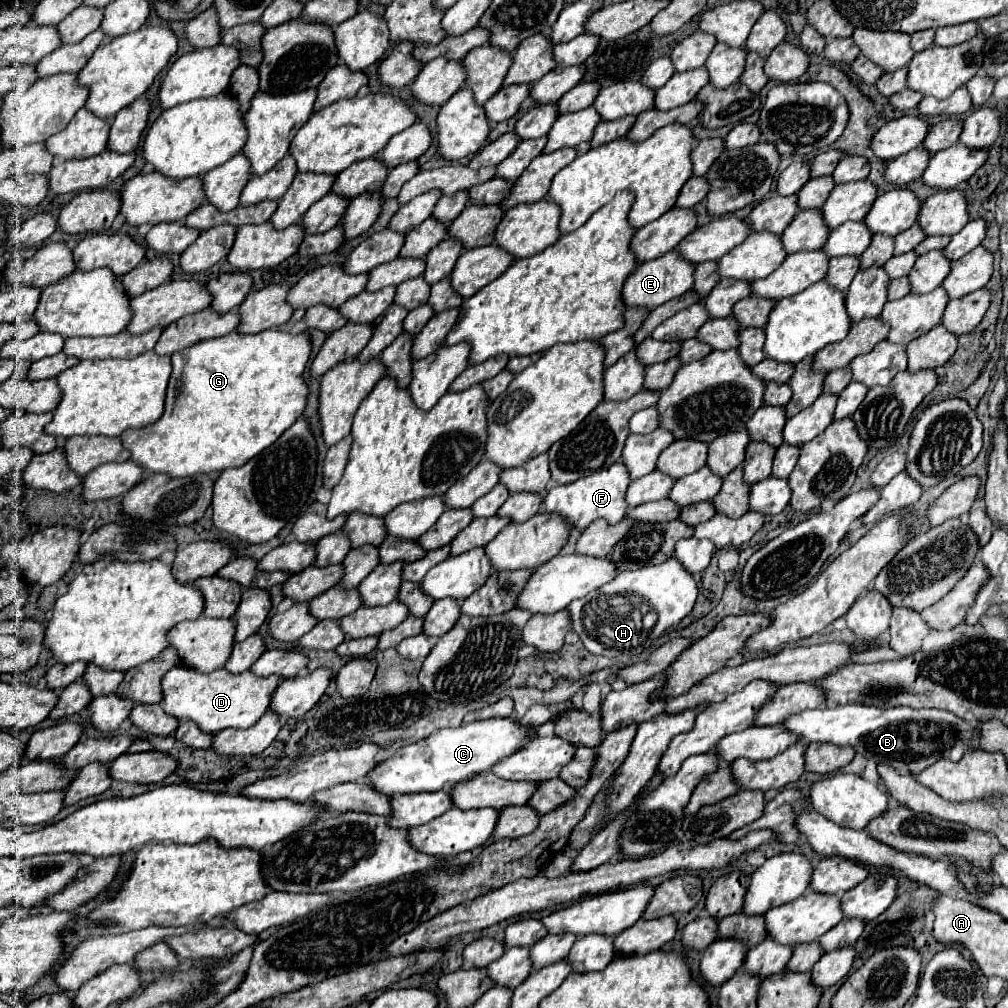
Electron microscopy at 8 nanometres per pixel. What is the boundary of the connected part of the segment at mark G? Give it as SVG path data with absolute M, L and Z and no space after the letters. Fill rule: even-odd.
M270 329L258 335L230 333L174 353L170 357L172 375L168 381L162 417L140 429L126 429L126 433L120 435L124 449L130 451L130 459L142 469L150 473L166 473L174 479L242 467L246 461L270 447L302 415L308 395L304 369L310 359L310 349L312 345L308 333L290 335Z

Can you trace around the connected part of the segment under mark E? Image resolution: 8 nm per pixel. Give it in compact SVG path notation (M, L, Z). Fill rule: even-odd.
M670 251L658 259L652 259L652 261L640 263L624 281L622 301L626 307L644 307L644 309L652 311L654 307L686 293L692 287L692 271L694 271L694 265L680 259L676 251Z

